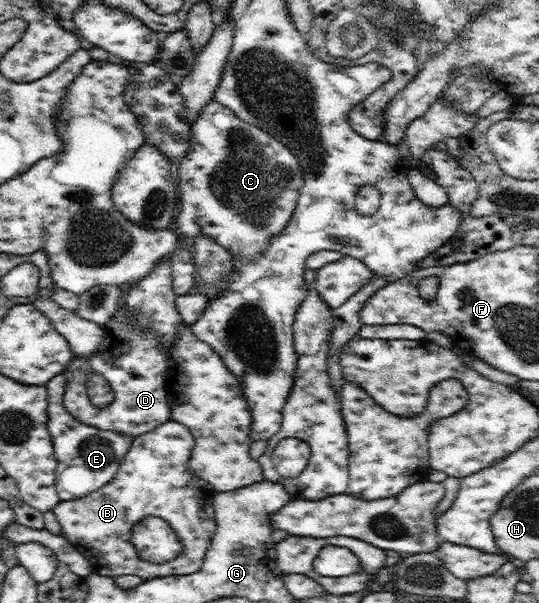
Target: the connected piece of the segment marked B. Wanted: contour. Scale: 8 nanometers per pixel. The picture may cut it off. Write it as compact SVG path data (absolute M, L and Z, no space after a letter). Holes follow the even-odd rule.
M173 419L155 427L151 432L141 434L132 441L131 447L121 467L109 483L98 491L93 491L83 498L59 501L52 512L61 525L63 536L73 544L77 552L86 556L92 564L92 572L105 577L137 575L144 581L167 576L194 574L202 569L202 564L213 534L217 528L214 512L214 496L217 490L207 480L198 478L189 471L189 458L194 448L194 437L183 424ZM147 515L155 515L165 519L176 532L183 545L183 551L173 560L154 564L142 559L131 542L131 527Z

